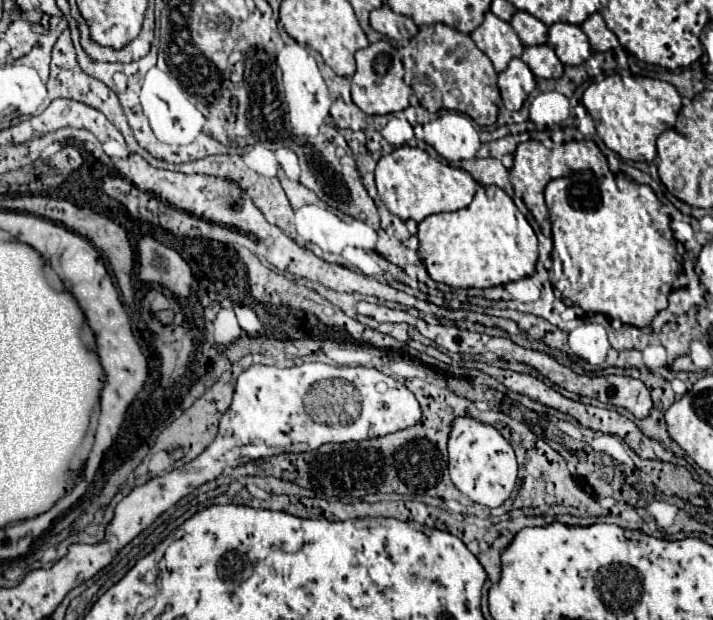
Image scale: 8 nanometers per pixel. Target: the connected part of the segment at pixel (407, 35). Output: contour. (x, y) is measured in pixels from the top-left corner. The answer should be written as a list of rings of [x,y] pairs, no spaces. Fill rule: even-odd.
[[[382,5],[370,13],[370,25],[388,38],[394,39],[399,46],[408,45],[419,27],[407,16],[394,13],[388,5]]]

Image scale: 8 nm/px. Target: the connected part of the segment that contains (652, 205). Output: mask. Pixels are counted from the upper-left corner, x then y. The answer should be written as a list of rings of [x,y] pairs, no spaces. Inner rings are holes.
[[[621,172],[604,177],[572,173],[570,177],[560,177],[546,185],[546,207],[552,221],[552,239],[556,241],[556,235],[560,235],[570,255],[570,263],[562,263],[568,279],[568,287],[564,289],[566,299],[586,313],[602,313],[634,327],[650,325],[658,311],[668,307],[666,297],[680,269],[676,261],[676,241],[672,237],[670,217],[662,211],[662,203],[648,185],[634,183]]]

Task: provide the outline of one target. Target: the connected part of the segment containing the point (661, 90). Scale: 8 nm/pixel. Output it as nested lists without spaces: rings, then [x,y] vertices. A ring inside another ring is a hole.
[[[616,73],[604,81],[592,83],[584,95],[582,103],[596,123],[596,131],[608,149],[618,153],[622,159],[630,161],[654,161],[656,139],[662,131],[676,123],[678,111],[682,107],[682,97],[676,87],[666,81],[658,81],[645,76],[628,76],[628,86]]]

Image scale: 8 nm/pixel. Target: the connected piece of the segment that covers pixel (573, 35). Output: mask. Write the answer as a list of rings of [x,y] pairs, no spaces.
[[[554,23],[548,29],[548,47],[554,49],[558,59],[564,65],[580,65],[592,55],[588,37],[580,25],[572,23]]]

